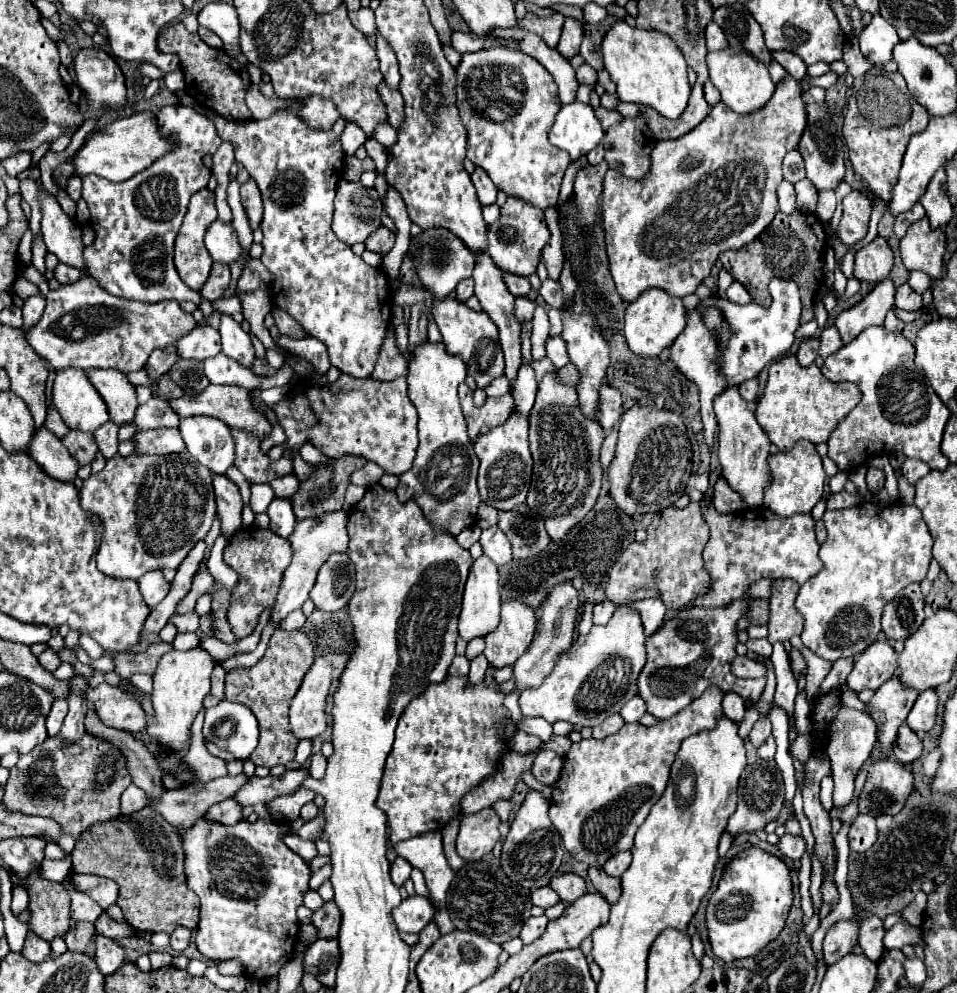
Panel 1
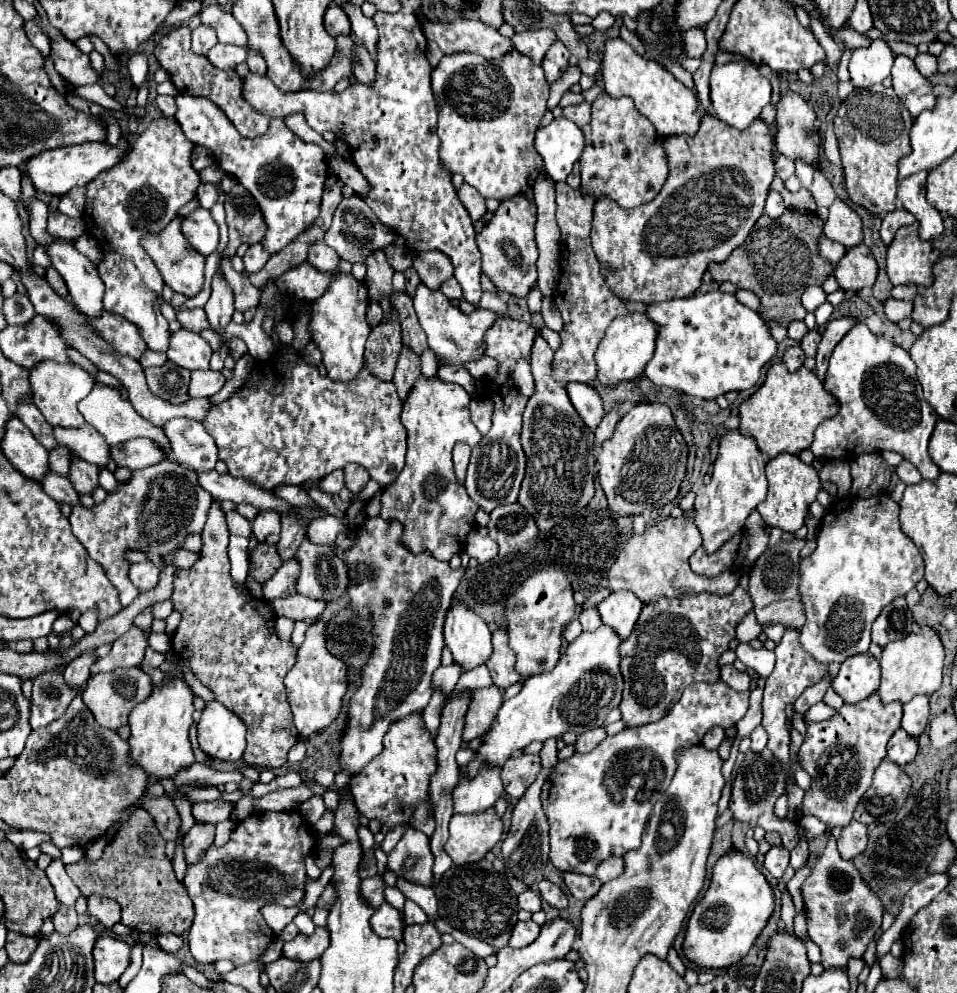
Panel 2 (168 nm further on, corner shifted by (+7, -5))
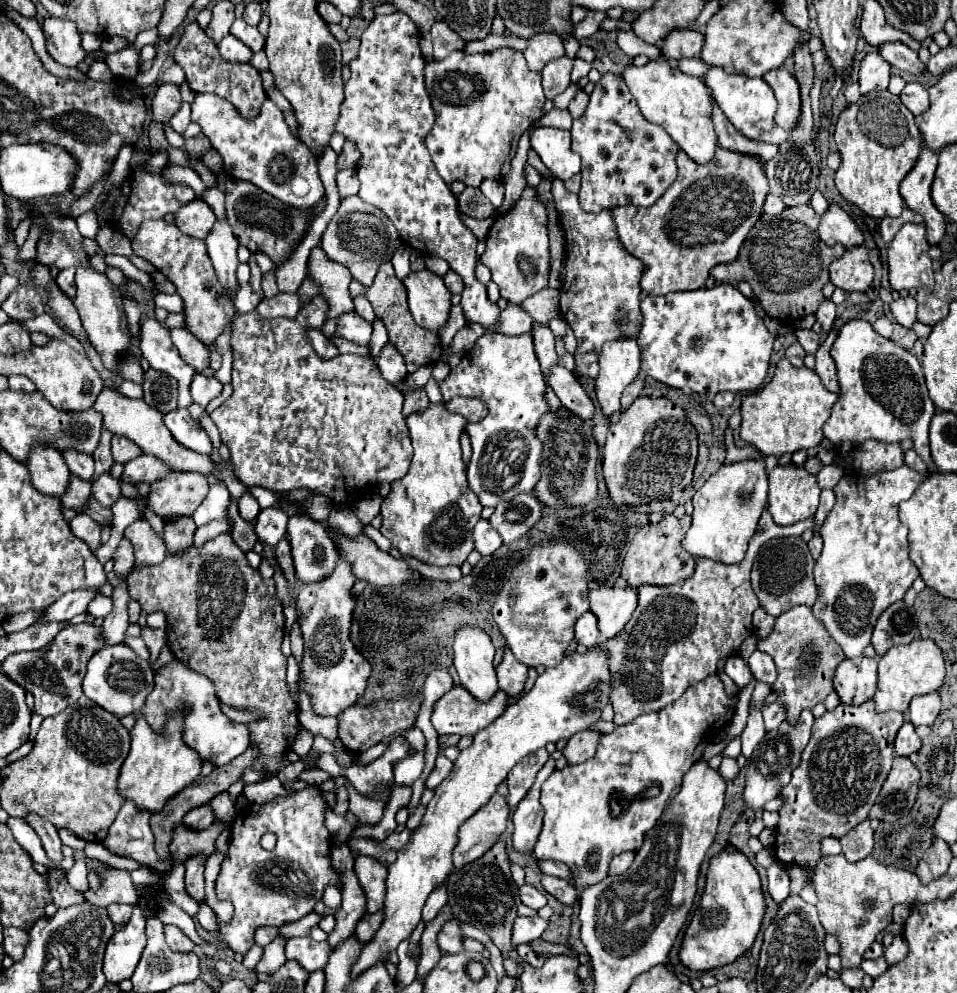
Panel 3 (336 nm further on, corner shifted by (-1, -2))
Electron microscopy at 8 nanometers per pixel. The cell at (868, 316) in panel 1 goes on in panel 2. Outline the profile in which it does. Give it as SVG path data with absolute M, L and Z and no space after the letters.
M838 318L838 320L830 320L826 324L822 342L818 346L818 354L816 354L816 374L820 380L824 380L826 368L828 368L828 358L834 350L834 346L844 338L844 334L858 322L858 318Z

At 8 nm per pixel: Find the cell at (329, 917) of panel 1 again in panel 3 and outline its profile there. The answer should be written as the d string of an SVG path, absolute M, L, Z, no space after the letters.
M312 937L290 939L290 941L286 941L286 947L284 947L286 959L300 963L300 967L304 967L310 973L316 969L324 969L330 953L332 951L328 947L328 941L318 943Z

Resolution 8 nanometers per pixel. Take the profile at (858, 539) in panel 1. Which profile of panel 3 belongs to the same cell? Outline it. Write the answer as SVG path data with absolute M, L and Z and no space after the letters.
M902 465L894 471L872 475L852 471L834 487L836 503L820 529L824 549L814 565L818 599L812 611L848 659L862 655L878 615L894 601L900 601L914 579L920 577L918 567L908 559L910 547L906 527L898 521L898 505L910 499L918 485L924 483L924 477L928 475Z

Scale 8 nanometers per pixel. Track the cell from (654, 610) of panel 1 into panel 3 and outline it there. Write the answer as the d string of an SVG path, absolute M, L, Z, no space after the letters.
M600 587L590 591L590 611L598 619L598 631L610 639L618 635L636 609L636 589L626 587Z

